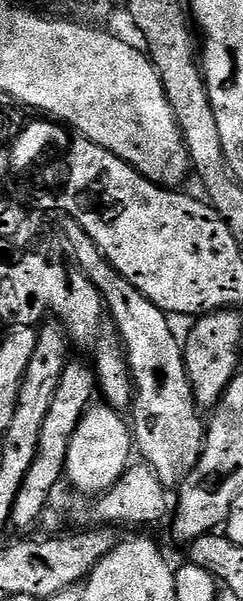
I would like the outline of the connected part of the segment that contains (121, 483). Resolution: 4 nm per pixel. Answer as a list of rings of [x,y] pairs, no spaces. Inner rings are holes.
[[[131,464],[127,472],[123,474],[89,510],[77,507],[74,500],[64,494],[65,484],[59,482],[50,493],[48,503],[41,517],[40,527],[47,534],[58,535],[70,528],[85,529],[91,527],[102,527],[108,524],[119,525],[118,523],[134,523],[136,525],[150,525],[164,518],[170,511],[170,501],[168,505],[167,488],[158,479],[156,472],[147,464]]]

